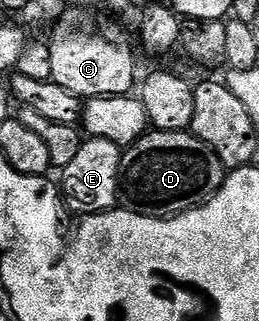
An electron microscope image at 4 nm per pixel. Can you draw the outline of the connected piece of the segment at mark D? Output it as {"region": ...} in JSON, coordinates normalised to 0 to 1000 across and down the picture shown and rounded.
{"region":[[[579,405],[475,470],[463,623],[498,657],[544,673],[668,679],[803,632],[842,601],[849,579],[873,564],[876,545],[880,526],[849,505],[849,492],[834,492],[822,467],[788,442],[772,442],[772,430],[757,430],[745,411],[730,405],[710,411]]]}

